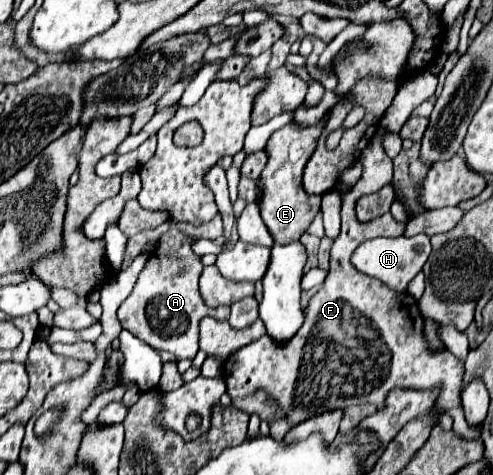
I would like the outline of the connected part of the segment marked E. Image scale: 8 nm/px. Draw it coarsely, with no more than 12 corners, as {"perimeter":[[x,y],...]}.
{"perimeter":[[323,120],[267,142],[261,218],[277,244],[301,238],[321,196],[301,186]]}

